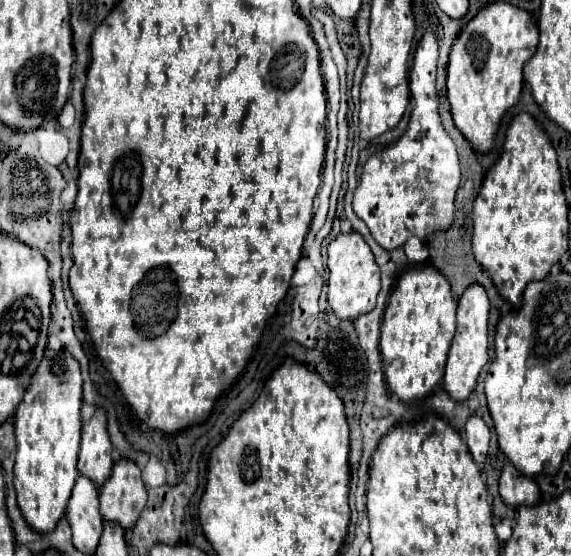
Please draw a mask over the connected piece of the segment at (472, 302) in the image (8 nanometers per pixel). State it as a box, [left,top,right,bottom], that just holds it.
[443,284,489,400]

